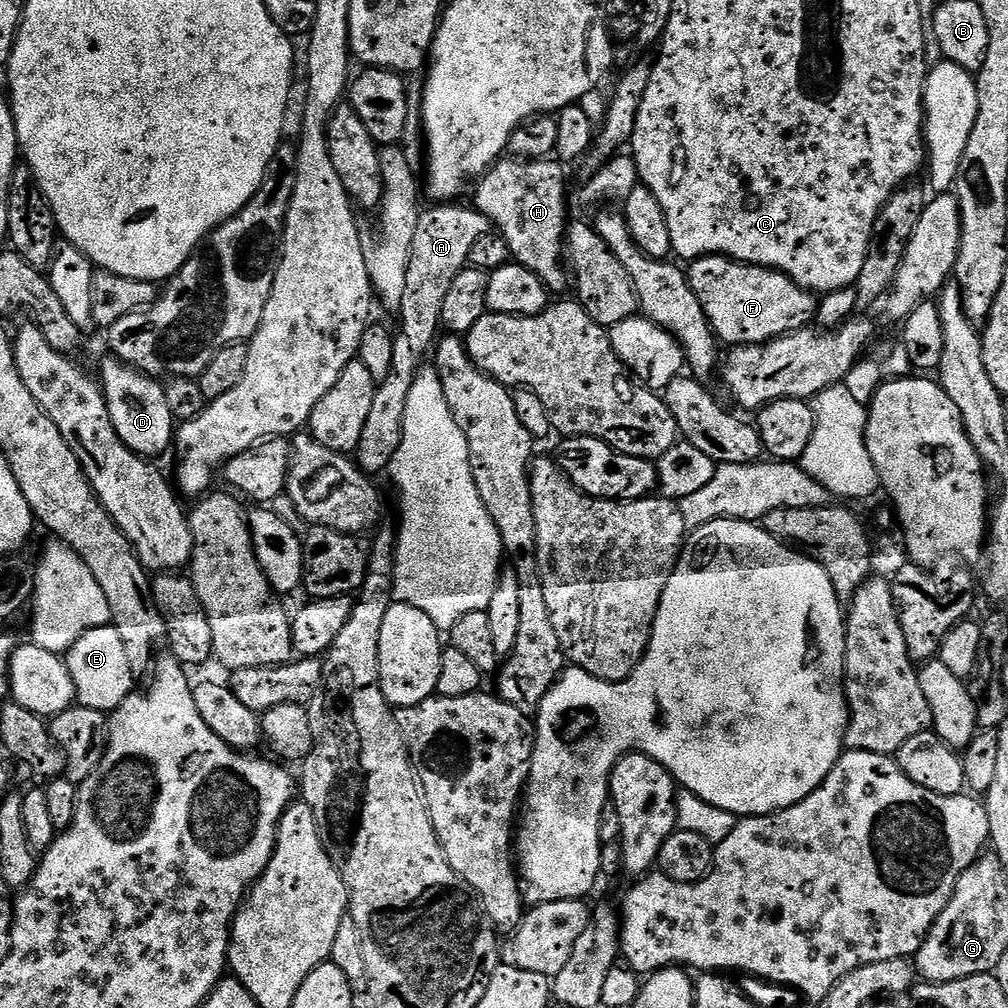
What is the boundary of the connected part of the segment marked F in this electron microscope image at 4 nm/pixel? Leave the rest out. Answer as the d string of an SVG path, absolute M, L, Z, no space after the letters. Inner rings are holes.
M703 256L687 265L686 275L698 302L702 302L712 333L724 346L745 348L751 344L768 344L782 336L805 331L811 325L808 323L818 316L817 297L771 268L741 264L728 256Z

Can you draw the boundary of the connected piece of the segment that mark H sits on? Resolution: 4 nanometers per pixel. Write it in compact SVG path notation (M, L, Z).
M501 158L492 165L490 171L479 181L476 188L474 206L491 222L493 229L503 238L510 250L512 260L528 268L553 293L569 287L570 276L566 271L566 237L570 227L568 204L564 199L568 192L564 189L565 165L555 158L517 162L512 158Z

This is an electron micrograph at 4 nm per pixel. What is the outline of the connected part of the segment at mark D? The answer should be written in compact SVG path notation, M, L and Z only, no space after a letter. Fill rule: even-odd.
M107 358L100 364L99 381L102 383L104 401L110 410L110 422L118 430L125 446L136 456L156 458L171 449L178 431L178 421L170 414L166 402L164 384L159 379L145 376L137 368L122 363L115 358Z

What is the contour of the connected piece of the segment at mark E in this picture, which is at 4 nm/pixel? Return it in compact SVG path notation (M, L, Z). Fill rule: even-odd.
M103 624L82 634L82 638L78 638L78 642L68 649L66 663L70 678L74 678L76 698L81 708L111 714L134 691L134 677L126 659L126 649L122 647L122 637L111 624Z

